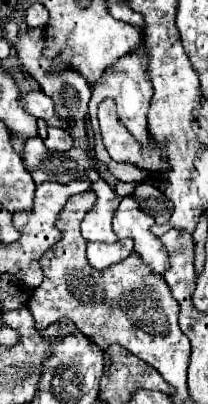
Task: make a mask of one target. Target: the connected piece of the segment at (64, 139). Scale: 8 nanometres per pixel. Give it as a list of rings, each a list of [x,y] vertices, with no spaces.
[[[48,128],[48,138],[46,138],[46,148],[48,150],[68,150],[72,148],[72,138],[68,138],[68,132],[62,128]]]

